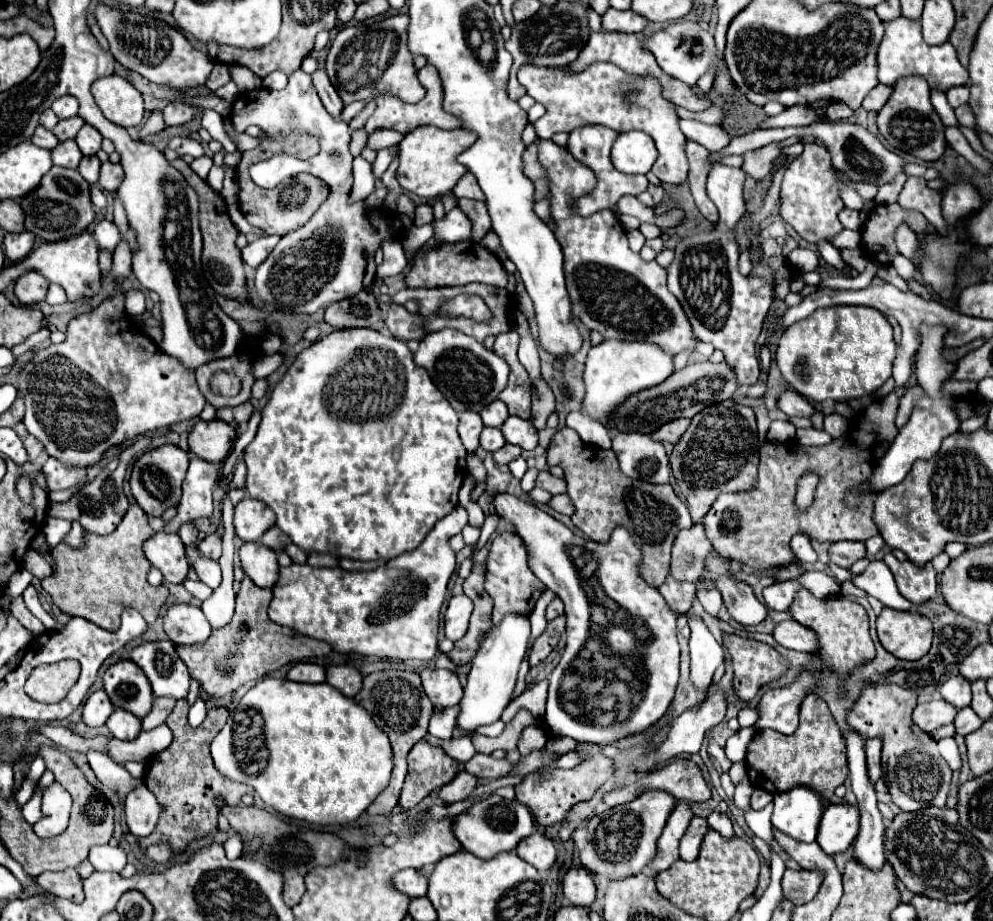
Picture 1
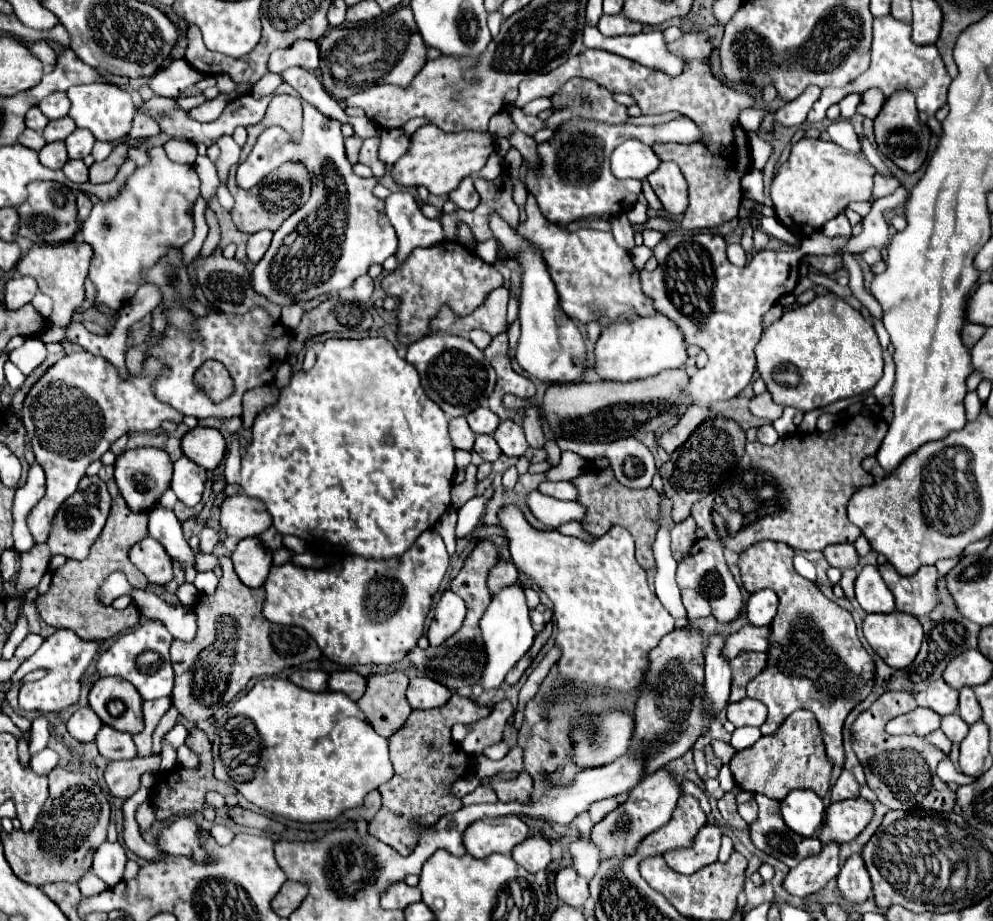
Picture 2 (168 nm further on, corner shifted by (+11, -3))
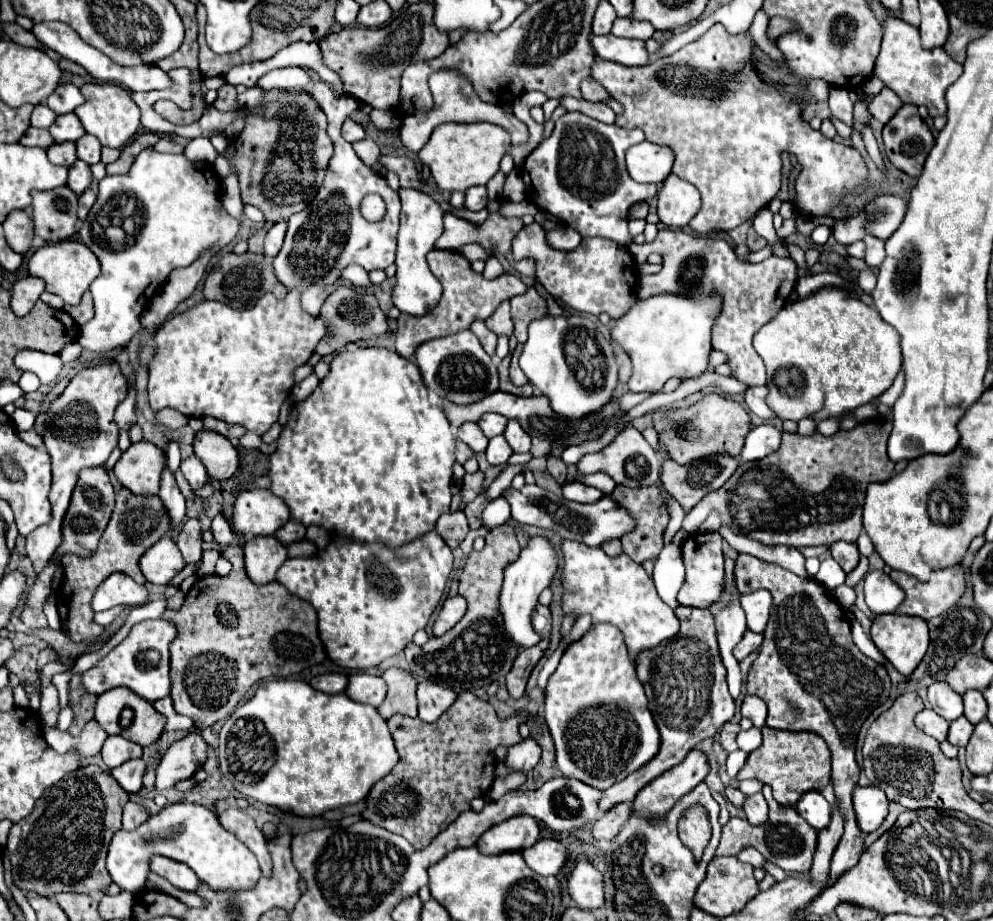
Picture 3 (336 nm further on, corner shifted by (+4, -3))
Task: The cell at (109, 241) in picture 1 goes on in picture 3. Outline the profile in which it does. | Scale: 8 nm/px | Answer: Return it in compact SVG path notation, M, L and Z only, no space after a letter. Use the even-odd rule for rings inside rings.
M145 149L139 153L129 173L101 179L97 201L93 209L89 211L87 221L79 229L81 241L101 261L101 275L91 283L91 293L95 301L95 317L79 329L77 341L81 343L81 347L95 353L105 353L119 345L127 345L131 337L141 329L139 313L143 313L143 307L155 295L157 287L167 281L169 273L173 269L191 265L203 249L215 247L219 251L221 247L225 247L227 243L235 239L237 229L239 229L237 221L229 217L227 211L221 207L221 183L211 163L205 163L205 161L193 163L193 161L187 161L183 155L165 155L153 149ZM135 199L143 203L143 209L139 203L135 203ZM125 209L127 209L127 215L125 215ZM141 215L143 215L143 221L141 221ZM123 225L125 229L131 229L131 231L135 229L137 235L127 235Z

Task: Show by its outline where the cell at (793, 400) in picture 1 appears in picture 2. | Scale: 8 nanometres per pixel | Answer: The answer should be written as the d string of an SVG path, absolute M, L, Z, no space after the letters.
M760 393L760 395L754 395L748 403L748 409L752 415L760 417L760 419L766 419L766 421L776 421L780 415L782 415L782 407L776 407L776 403L772 403L772 397L766 393Z

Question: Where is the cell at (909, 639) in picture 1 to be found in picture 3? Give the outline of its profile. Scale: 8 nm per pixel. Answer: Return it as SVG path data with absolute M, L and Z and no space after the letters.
M887 613L873 619L871 639L899 673L911 675L927 653L929 629L925 619Z

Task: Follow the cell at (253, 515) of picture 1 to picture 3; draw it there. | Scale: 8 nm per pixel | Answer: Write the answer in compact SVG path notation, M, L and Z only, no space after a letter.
M267 489L243 491L235 499L233 527L241 535L273 535L287 521L287 505Z

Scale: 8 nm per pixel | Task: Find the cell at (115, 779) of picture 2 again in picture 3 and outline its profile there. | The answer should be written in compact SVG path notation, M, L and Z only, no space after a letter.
M129 759L123 765L111 769L111 775L127 793L137 793L143 787L143 773L145 773L143 759Z

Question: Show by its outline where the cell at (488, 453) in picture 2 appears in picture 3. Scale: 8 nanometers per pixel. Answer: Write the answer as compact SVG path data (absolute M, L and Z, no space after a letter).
M503 435L495 437L495 439L489 439L489 445L487 445L487 461L491 465L507 465L507 459L511 457L511 447L509 443L505 441Z

